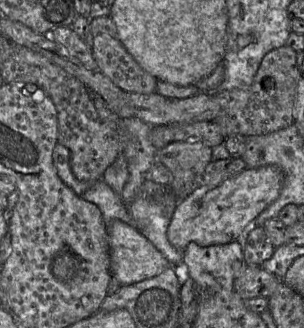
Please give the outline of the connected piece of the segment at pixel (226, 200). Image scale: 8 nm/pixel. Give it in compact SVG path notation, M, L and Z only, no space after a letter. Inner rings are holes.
M275 165L246 168L217 186L201 187L180 200L167 231L170 244L183 252L190 242L199 246L223 245L236 241L254 219L280 195L283 171Z

